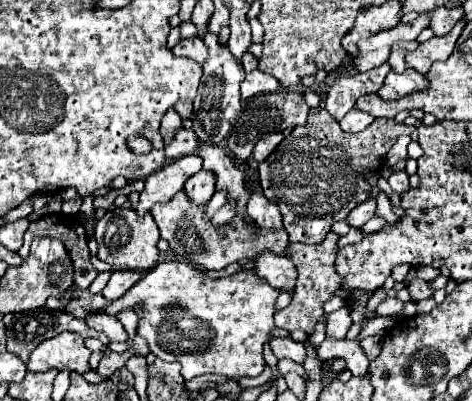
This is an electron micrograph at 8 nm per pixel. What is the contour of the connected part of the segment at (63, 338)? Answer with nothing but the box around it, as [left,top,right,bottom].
[25,332,91,372]

